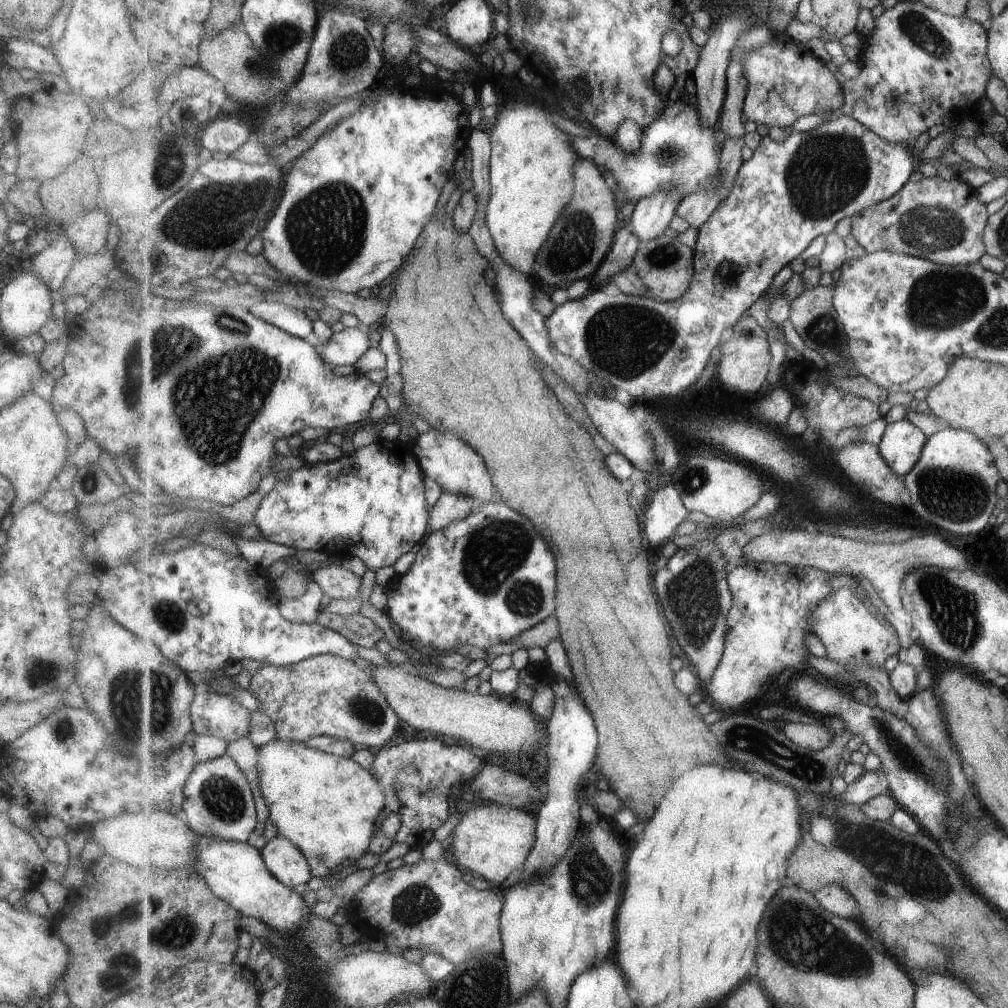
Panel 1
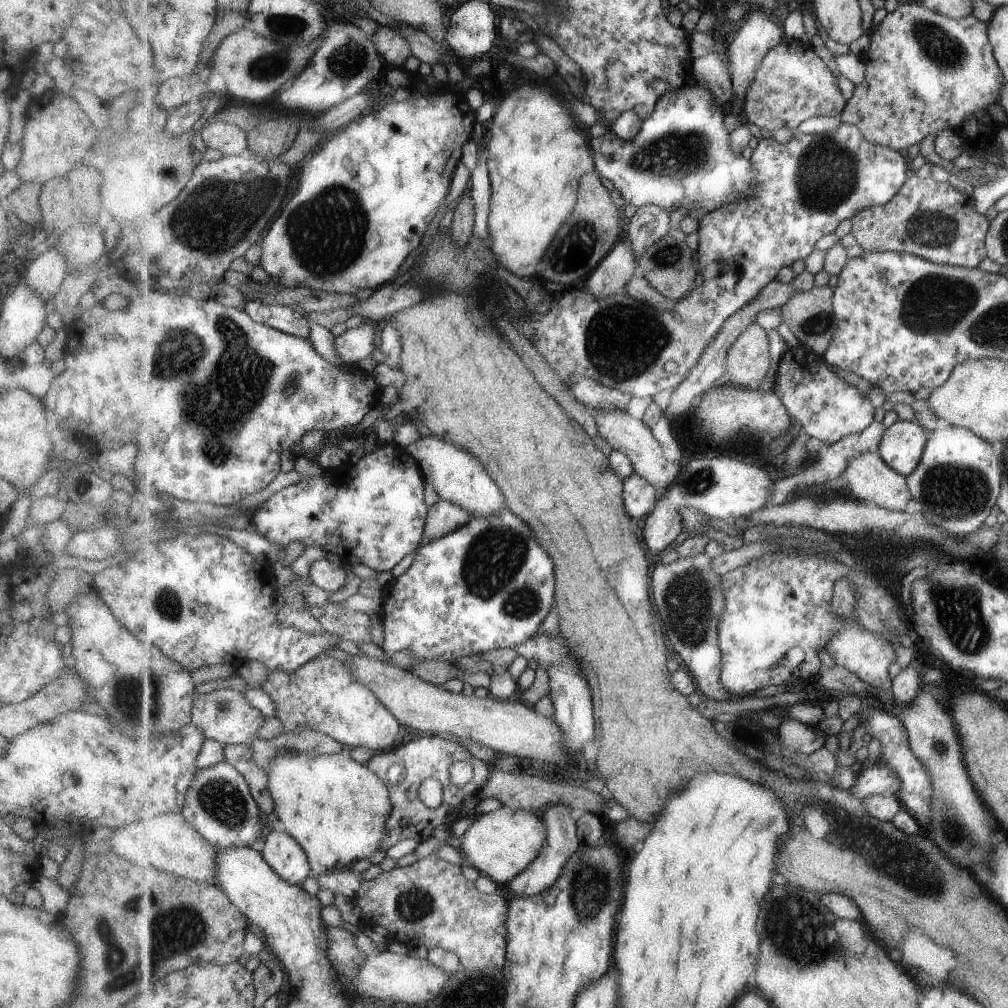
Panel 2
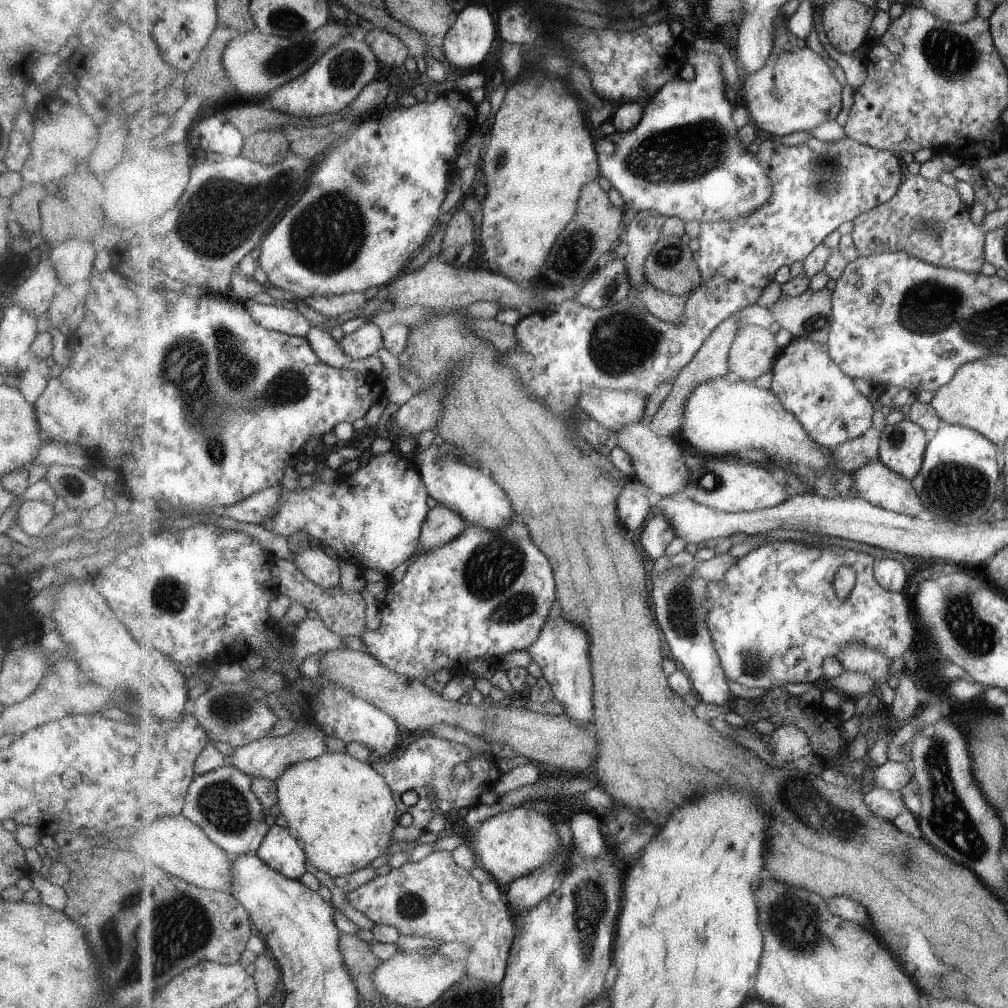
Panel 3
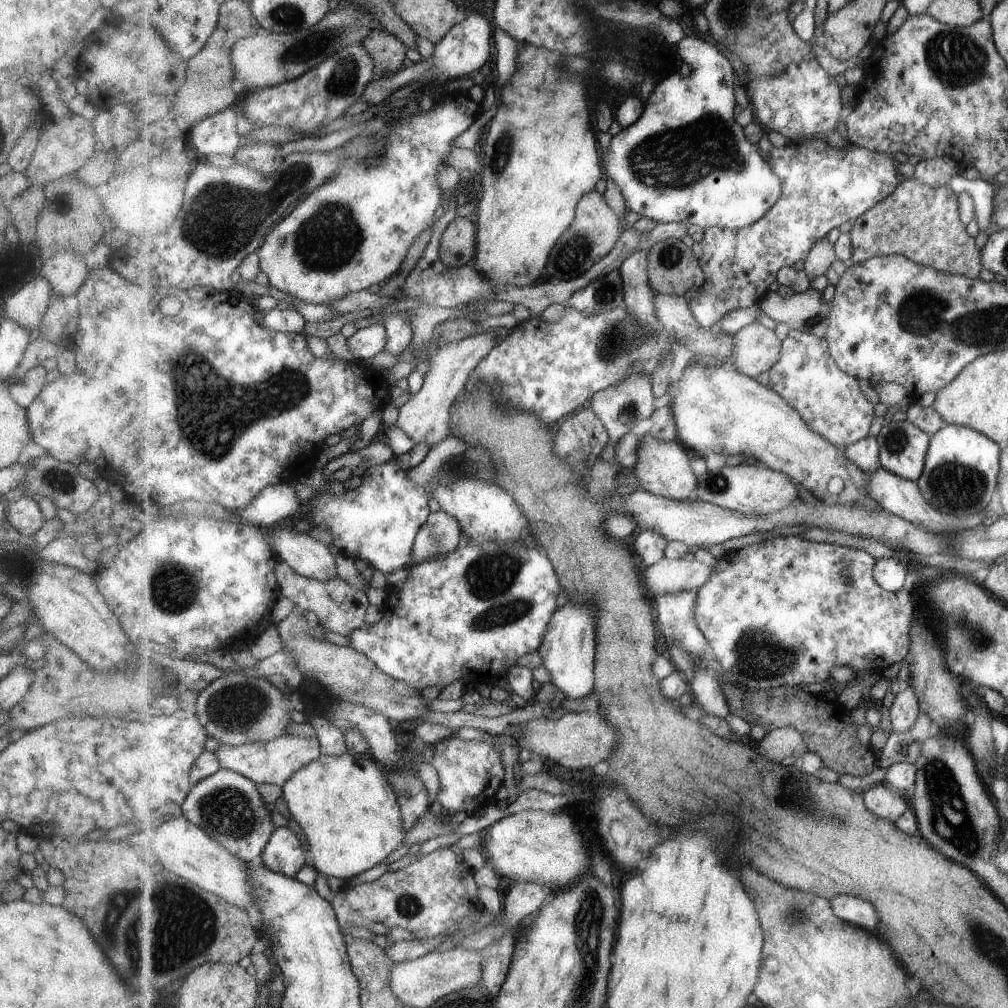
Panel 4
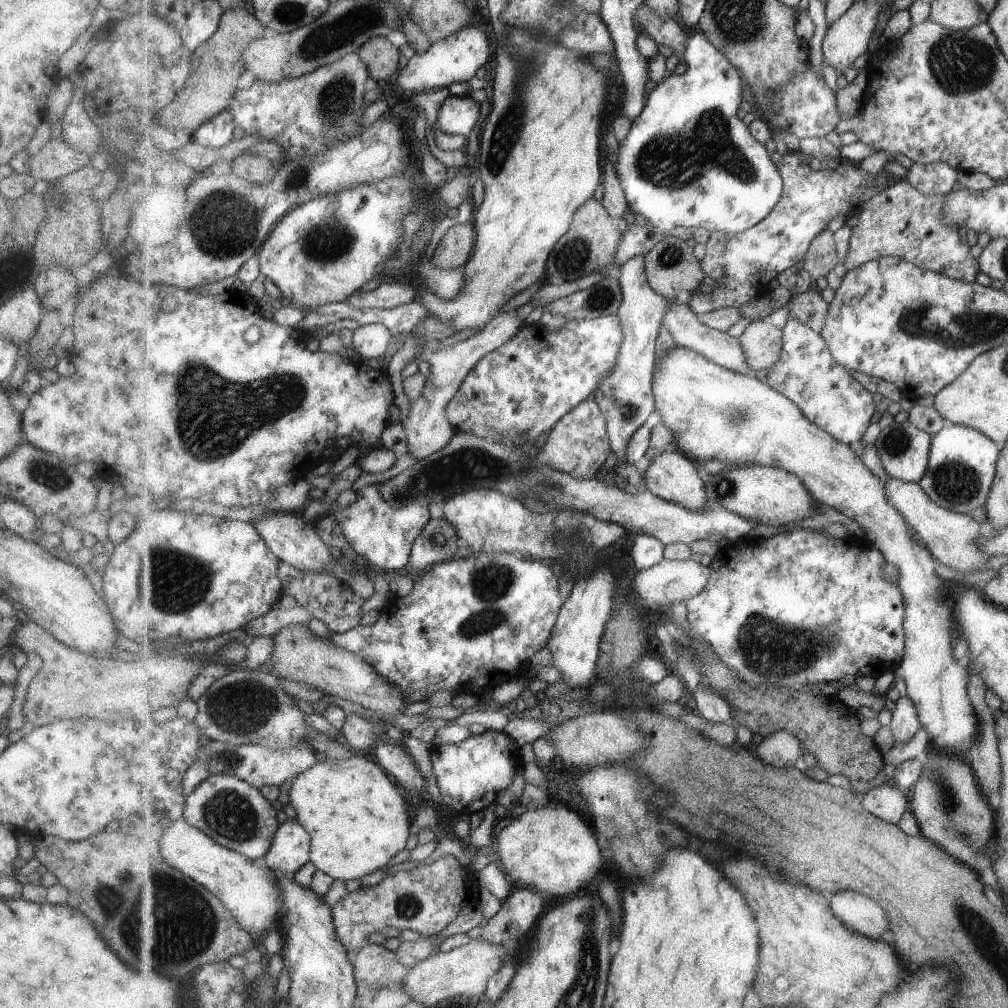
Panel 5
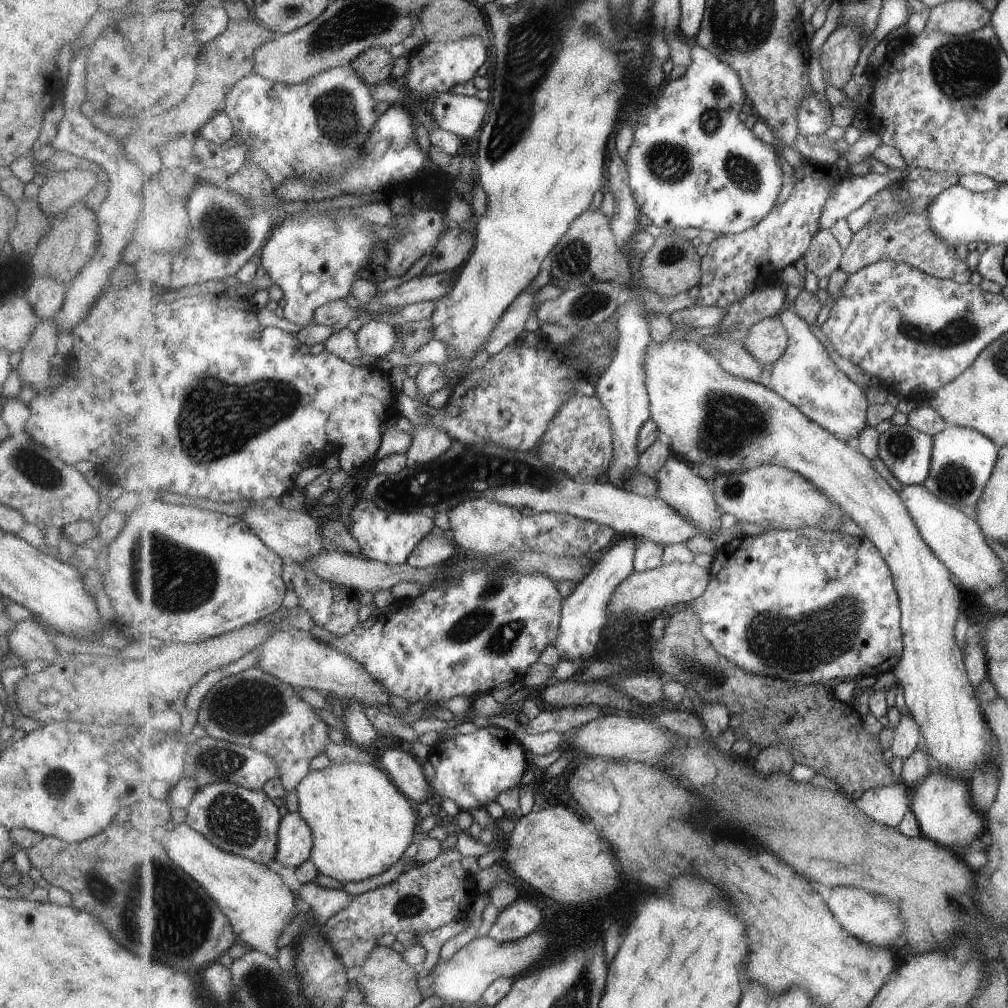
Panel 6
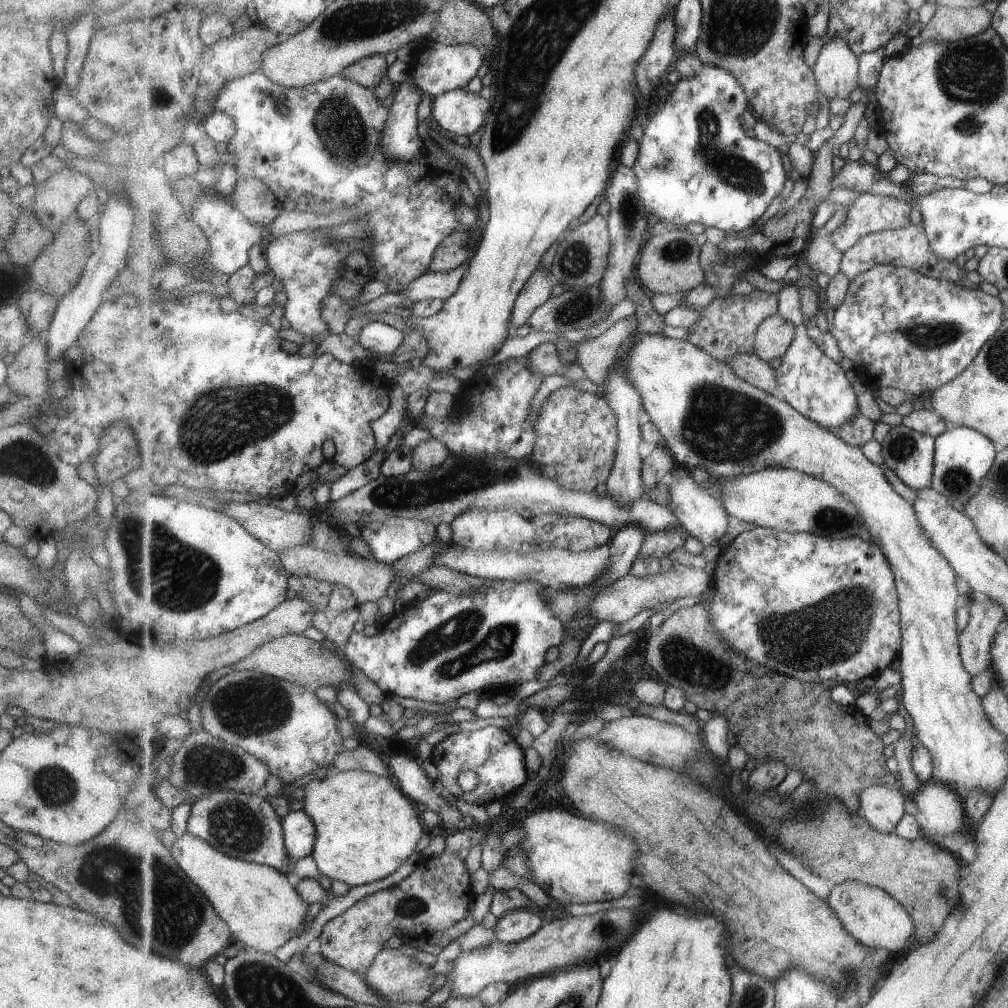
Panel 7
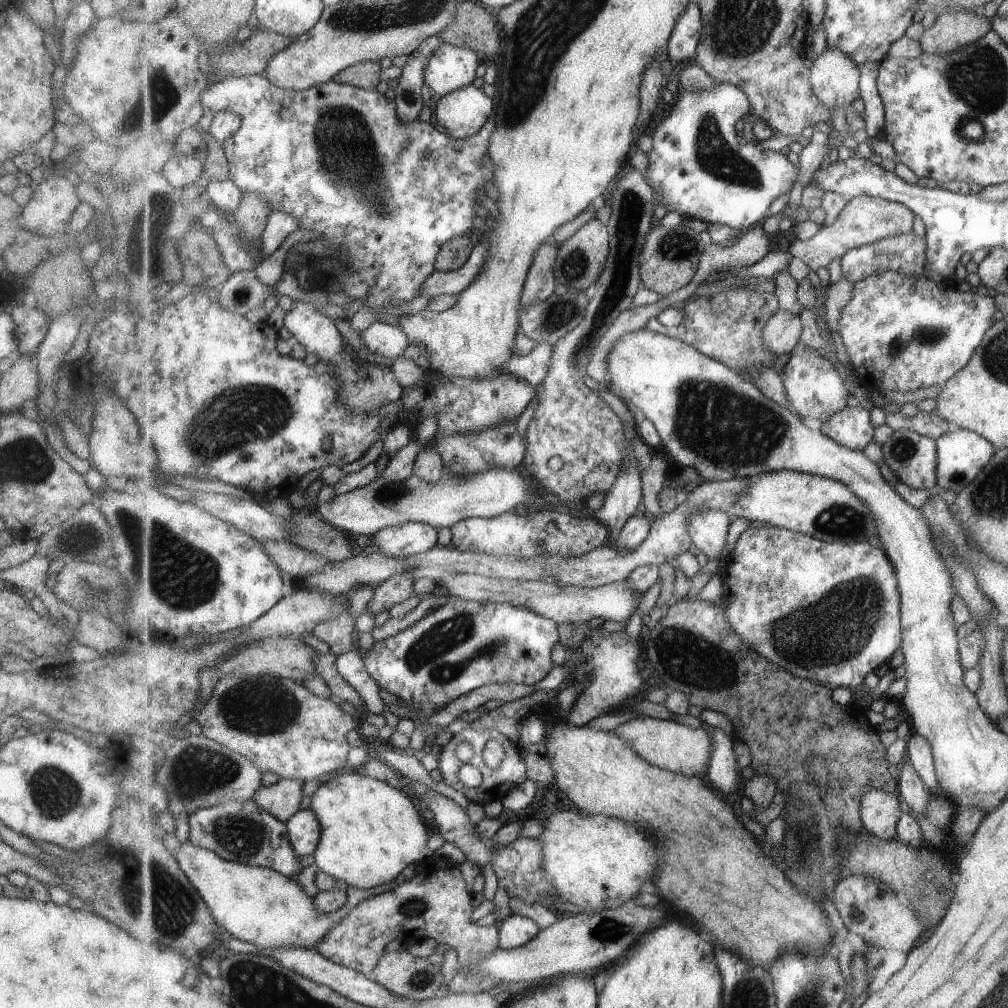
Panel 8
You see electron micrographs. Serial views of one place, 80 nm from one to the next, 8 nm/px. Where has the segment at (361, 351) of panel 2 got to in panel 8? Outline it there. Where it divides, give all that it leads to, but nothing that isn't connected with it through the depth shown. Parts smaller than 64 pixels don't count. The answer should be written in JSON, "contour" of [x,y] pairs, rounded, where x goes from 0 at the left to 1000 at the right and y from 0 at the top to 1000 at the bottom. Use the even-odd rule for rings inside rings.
{"contour":[[[372,318],[359,328],[358,335],[370,351],[378,351],[390,357],[400,354],[409,340],[403,328],[377,318]]]}

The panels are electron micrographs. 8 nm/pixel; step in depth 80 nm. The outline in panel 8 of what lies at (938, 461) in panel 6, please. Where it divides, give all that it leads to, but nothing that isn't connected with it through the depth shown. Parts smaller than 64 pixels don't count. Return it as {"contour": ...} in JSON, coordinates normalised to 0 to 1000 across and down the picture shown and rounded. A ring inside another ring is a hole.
{"contour":[[[944,424],[944,426],[938,431],[929,437],[931,442],[931,484],[944,486],[948,491],[955,485],[959,484],[974,468],[977,461],[987,452],[989,445],[981,437],[975,432],[968,429],[956,426]]]}

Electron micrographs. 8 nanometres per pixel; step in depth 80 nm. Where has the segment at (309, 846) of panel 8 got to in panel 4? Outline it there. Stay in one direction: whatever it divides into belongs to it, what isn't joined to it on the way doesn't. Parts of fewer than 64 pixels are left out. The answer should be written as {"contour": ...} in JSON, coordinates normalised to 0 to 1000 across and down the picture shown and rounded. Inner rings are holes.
{"contour":[[[279,815],[271,826],[258,852],[273,866],[293,870],[303,858],[303,843],[299,831]]]}

